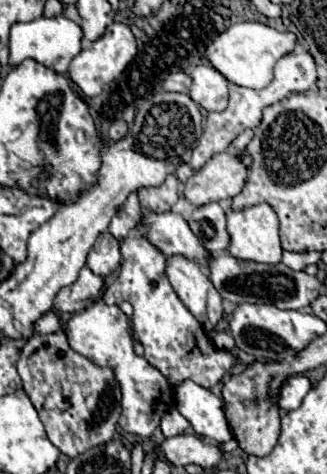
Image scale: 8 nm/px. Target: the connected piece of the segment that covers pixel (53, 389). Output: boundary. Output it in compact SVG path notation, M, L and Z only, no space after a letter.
M52 333L52 335L32 335L32 339L24 345L18 361L18 373L24 381L24 391L30 397L32 405L36 407L40 421L46 429L48 439L68 457L76 457L90 447L104 445L112 439L118 419L120 419L120 385L116 375L108 367L100 367L88 361L84 355L76 353L66 339L66 333Z

